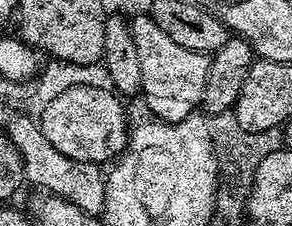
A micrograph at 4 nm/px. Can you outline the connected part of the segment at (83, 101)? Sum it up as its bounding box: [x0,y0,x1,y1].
[40,85,128,165]

